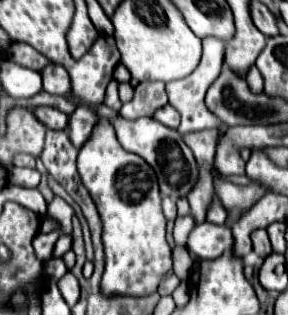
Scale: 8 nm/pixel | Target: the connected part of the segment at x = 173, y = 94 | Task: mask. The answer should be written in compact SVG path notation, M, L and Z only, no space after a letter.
M206 37L202 39L202 59L200 65L184 79L180 81L172 81L166 83L166 93L168 93L168 103L174 105L174 109L178 109L182 123L178 127L178 133L190 133L190 131L202 131L202 129L226 129L228 125L224 125L220 119L216 119L208 107L204 105L204 95L208 91L208 87L214 83L214 79L220 75L224 63L224 41L218 41L216 37Z

